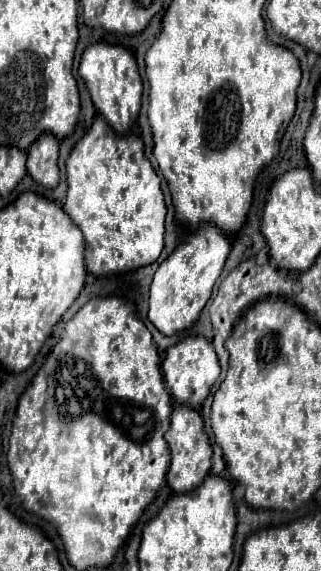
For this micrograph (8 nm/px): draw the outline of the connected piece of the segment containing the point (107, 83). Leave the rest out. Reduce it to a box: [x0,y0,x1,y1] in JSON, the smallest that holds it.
[78,42,142,134]

